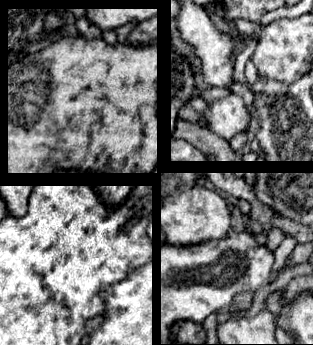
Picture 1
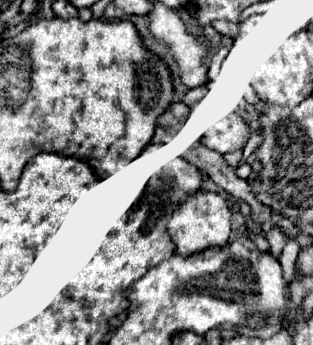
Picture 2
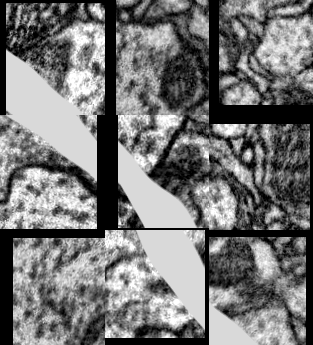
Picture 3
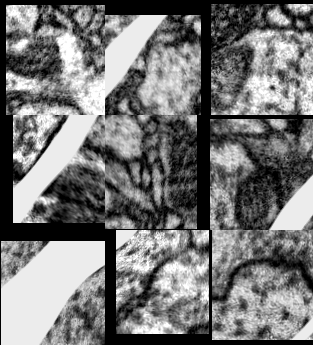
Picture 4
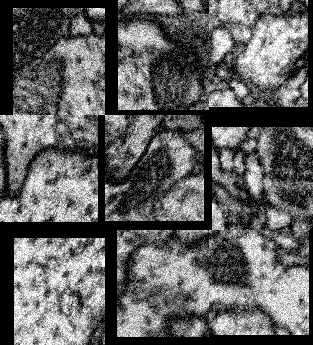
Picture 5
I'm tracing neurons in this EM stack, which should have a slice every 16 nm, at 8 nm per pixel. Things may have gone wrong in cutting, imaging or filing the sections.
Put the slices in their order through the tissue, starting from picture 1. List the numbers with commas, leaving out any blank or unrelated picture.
1, 2, 3, 4, 5

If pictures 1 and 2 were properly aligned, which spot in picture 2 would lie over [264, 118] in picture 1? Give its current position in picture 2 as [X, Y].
[264, 138]

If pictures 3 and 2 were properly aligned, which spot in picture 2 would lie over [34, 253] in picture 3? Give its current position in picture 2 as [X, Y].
[24, 228]

